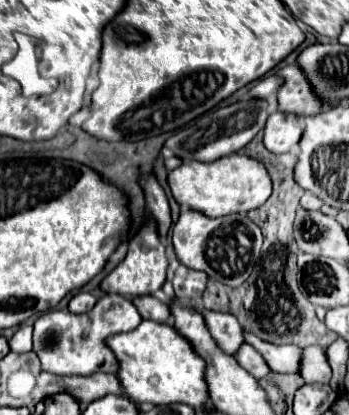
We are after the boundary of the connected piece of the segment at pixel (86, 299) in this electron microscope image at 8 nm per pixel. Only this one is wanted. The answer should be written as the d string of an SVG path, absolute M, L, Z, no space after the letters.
M77 292L71 302L69 302L69 312L75 312L75 314L83 314L87 310L91 310L95 306L97 298L89 292Z

